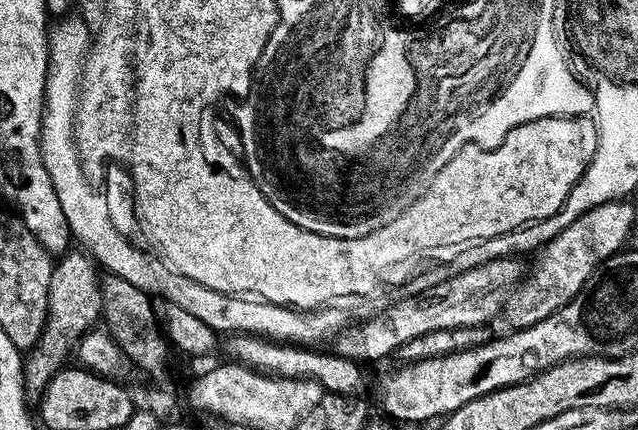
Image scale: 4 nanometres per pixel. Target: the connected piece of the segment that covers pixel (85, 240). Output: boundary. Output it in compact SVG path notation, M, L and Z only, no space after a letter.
M74 16L57 18L48 29L50 54L46 73L46 107L42 110L40 155L44 159L48 179L52 179L52 187L56 187L56 199L60 199L64 219L68 219L71 238L89 253L107 274L126 279L151 298L171 301L179 307L184 307L189 314L196 315L197 319L214 329L215 334L248 333L279 343L299 343L304 347L318 347L324 341L331 342L343 330L382 314L401 298L418 297L419 294L425 293L438 284L436 281L430 281L430 277L438 273L438 267L446 269L448 278L453 277L450 273L450 260L446 259L427 266L400 287L379 281L372 284L371 289L361 290L356 299L355 309L342 307L343 304L340 303L331 303L318 309L300 310L273 305L271 301L261 300L254 295L212 291L184 275L175 273L161 256L153 257L152 252L133 246L112 225L103 194L90 186L91 178L83 169L82 162L78 160L78 142L74 140L74 127L78 115L82 72L92 44L92 29L86 26L84 18Z

